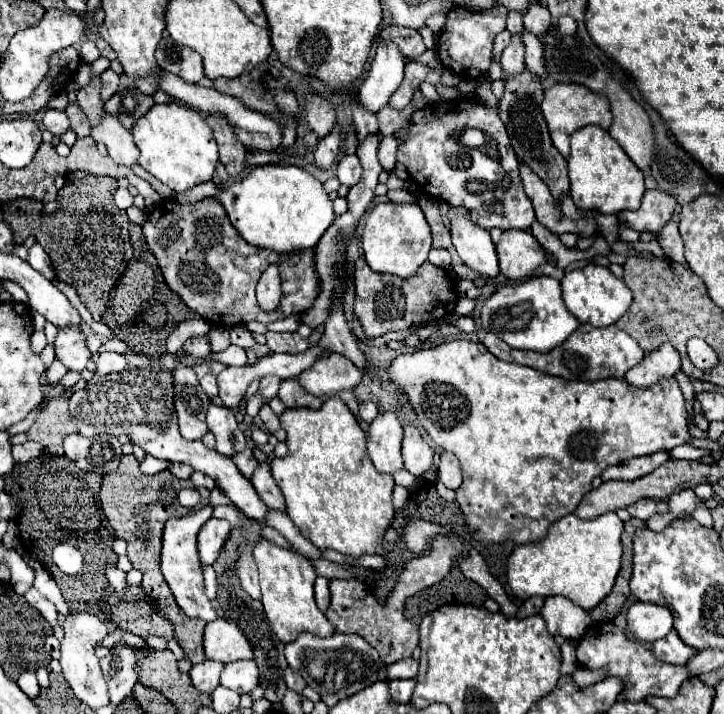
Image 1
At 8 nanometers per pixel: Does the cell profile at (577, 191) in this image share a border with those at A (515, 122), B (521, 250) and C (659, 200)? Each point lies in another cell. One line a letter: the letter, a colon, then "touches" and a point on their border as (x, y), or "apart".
A: touches (568, 176)
B: apart
C: touches (637, 208)

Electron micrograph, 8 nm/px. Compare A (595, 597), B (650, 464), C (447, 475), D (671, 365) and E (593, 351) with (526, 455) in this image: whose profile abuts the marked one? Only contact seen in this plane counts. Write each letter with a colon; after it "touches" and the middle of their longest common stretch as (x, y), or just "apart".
A: touches (546, 530)
B: touches (633, 457)
C: touches (459, 465)
D: touches (646, 387)
E: touches (543, 371)

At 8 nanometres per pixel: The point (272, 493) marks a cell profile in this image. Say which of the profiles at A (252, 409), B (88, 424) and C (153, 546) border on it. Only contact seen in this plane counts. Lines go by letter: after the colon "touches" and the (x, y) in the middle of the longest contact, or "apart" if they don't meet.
A: apart
B: touches (257, 494)
C: apart

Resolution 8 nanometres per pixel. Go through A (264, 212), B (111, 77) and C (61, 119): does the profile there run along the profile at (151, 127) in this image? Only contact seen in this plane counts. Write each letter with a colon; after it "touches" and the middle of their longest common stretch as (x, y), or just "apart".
A: touches (194, 186)
B: apart
C: apart

